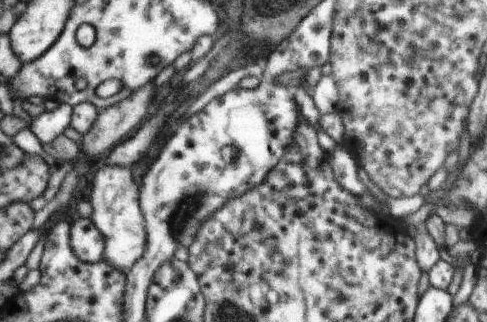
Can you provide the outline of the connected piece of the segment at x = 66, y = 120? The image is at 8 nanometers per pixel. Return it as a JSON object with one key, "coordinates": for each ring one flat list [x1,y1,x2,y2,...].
{"coordinates":[[62,103,54,111,45,111,31,120,31,130,42,144,52,143,72,126,75,107]]}

